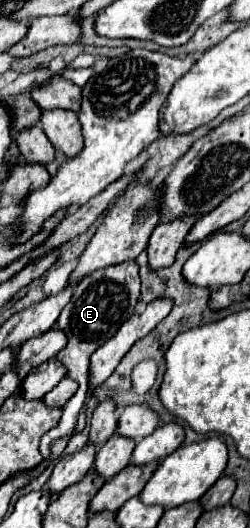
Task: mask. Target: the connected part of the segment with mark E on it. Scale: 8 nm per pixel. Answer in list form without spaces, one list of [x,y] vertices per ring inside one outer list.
[[[123,261],[111,267],[103,267],[99,271],[93,271],[85,275],[71,297],[71,301],[63,307],[63,313],[59,315],[57,327],[63,329],[69,335],[69,343],[63,351],[59,351],[57,359],[65,363],[69,369],[69,377],[79,383],[77,393],[69,399],[62,407],[63,413],[59,424],[49,433],[41,437],[41,455],[47,459],[49,457],[49,445],[51,441],[73,433],[73,425],[77,421],[77,413],[85,403],[85,393],[87,393],[87,369],[89,369],[89,357],[91,353],[101,347],[105,341],[109,341],[117,329],[133,315],[135,305],[139,301],[139,289],[141,289],[141,279],[139,279],[139,265],[135,261]]]

